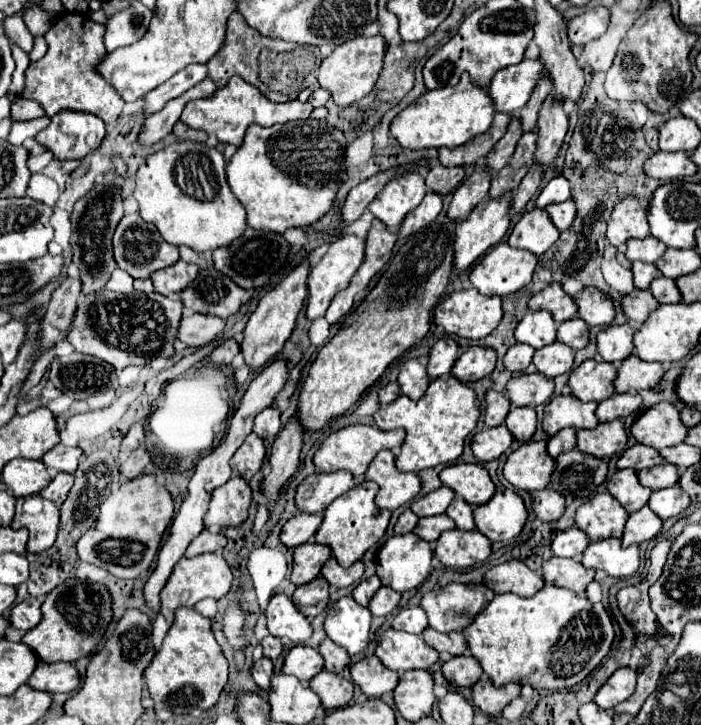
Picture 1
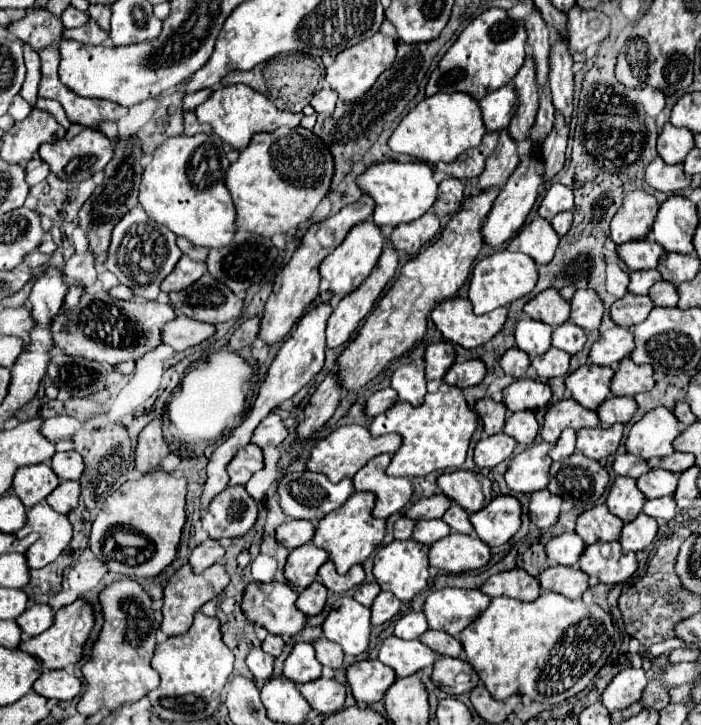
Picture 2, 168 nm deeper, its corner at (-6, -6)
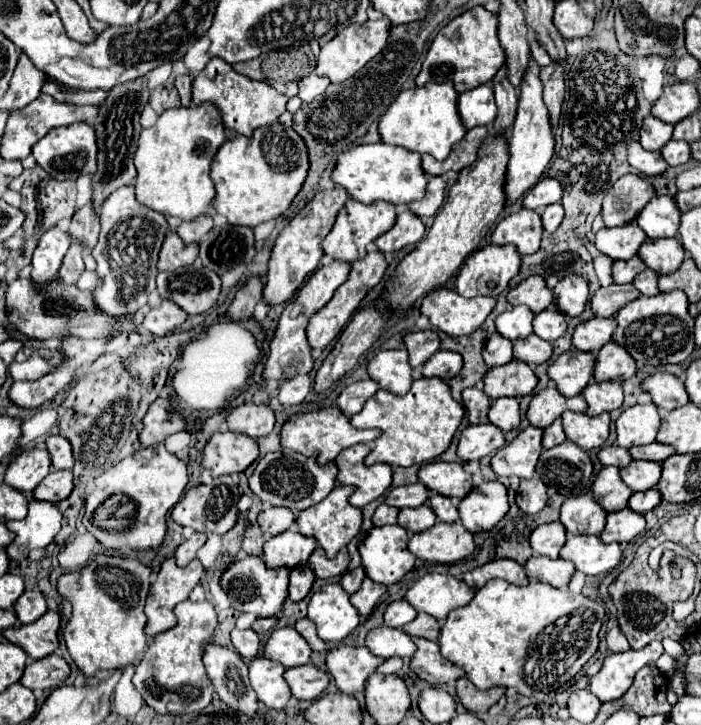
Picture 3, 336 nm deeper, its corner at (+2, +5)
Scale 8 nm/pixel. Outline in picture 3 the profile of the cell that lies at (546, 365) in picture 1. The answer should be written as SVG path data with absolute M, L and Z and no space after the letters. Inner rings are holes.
M531 334L523 340L517 340L513 344L513 356L521 362L527 362L527 364L543 364L551 358L553 354L553 346L547 342L547 340L541 340L539 336Z

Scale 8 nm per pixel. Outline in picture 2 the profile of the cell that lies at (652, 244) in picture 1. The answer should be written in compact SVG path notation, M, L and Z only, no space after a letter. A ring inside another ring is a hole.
M639 239L639 241L629 241L617 247L619 259L633 271L633 269L655 269L659 263L659 257L663 255L663 247L651 239Z

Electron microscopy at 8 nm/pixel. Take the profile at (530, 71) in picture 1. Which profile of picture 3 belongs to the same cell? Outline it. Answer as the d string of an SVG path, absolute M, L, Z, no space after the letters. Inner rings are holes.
M487 82L483 86L477 86L473 90L459 94L457 108L467 128L491 126L497 116L497 106L493 100L493 86Z

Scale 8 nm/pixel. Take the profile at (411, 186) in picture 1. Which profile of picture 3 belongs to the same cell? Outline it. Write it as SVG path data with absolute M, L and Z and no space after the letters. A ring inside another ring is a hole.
M383 142L353 146L347 152L339 154L331 178L335 184L341 184L351 198L363 204L385 200L395 206L405 206L421 200L427 192L427 174L421 168L421 156L417 152L409 152L407 148L387 146Z

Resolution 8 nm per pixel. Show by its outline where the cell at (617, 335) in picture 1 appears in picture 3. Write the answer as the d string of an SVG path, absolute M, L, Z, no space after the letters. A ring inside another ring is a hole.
M593 318L589 322L581 322L573 334L573 346L581 352L597 354L613 336L613 328L617 328L615 318Z

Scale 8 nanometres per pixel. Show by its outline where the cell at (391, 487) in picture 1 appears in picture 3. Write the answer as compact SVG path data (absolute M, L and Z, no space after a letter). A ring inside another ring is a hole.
M357 444L341 452L335 460L339 468L337 480L341 484L351 484L357 488L349 500L357 508L363 508L365 504L383 496L393 482L393 470L389 464L365 466L367 454L369 454L369 446Z

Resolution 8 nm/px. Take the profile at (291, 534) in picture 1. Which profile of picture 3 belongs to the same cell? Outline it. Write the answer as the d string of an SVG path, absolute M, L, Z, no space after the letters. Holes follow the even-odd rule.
M267 508L259 514L259 526L267 536L275 536L295 526L295 516L289 508Z

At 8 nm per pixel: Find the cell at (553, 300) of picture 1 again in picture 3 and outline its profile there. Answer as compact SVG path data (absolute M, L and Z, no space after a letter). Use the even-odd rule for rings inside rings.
M529 276L519 286L509 290L507 300L512 306L529 306L535 314L545 310L549 304L553 304L553 292L547 288L545 280L541 276Z

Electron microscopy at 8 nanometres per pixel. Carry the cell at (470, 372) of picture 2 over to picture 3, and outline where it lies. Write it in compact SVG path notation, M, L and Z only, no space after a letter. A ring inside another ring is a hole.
M439 350L435 352L423 366L423 376L427 378L443 378L449 380L453 376L457 376L463 368L463 356L457 352L449 352L449 350Z

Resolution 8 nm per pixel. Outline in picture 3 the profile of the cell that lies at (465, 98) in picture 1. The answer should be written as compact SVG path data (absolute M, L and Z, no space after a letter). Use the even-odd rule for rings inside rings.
M427 82L423 88L411 88L397 96L379 120L379 134L385 144L403 146L407 150L431 150L437 160L445 160L451 146L463 140L467 128L457 112L457 90L453 82Z

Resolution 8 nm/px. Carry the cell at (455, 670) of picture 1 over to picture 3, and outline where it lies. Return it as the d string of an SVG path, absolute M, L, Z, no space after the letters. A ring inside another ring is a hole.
M417 638L415 644L417 644L417 652L411 660L411 670L419 678L427 680L433 686L441 686L441 684L447 684L447 682L453 682L459 678L457 672L461 672L461 668L457 668L449 660L445 660L435 642Z

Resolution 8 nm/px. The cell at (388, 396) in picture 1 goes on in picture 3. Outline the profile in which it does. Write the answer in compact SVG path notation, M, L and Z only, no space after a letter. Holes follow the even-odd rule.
M371 378L359 380L359 382L347 386L347 388L339 394L337 404L339 404L339 408L341 408L347 416L353 416L353 414L357 414L357 412L363 408L365 400L369 400L369 396L373 396L373 392L377 392L377 390L379 390L379 388L377 388L377 382L375 382L375 380L371 380Z

